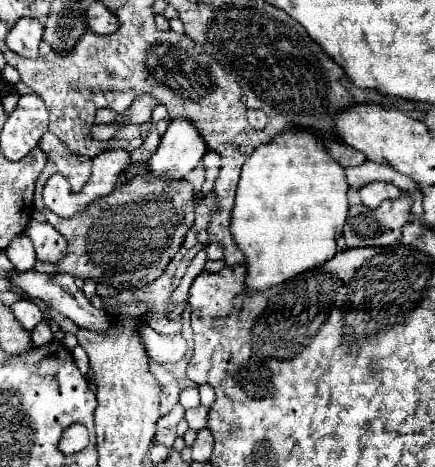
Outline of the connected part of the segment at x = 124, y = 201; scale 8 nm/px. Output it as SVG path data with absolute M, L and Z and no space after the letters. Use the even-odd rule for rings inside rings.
M51 132L41 138L41 148L47 154L47 166L37 180L35 208L47 216L47 222L59 230L59 234L69 234L69 248L63 262L37 262L35 270L45 274L67 272L71 276L83 280L93 278L115 288L139 288L161 278L195 222L193 186L187 180L155 178L145 164L131 164L127 170L123 170L123 174L119 174L111 194L91 202L83 214L61 218L49 212L43 204L45 180L49 180L53 174L61 174L71 180L71 190L79 192L85 180L89 180L91 160L87 156L71 154L71 150L67 150L67 146Z

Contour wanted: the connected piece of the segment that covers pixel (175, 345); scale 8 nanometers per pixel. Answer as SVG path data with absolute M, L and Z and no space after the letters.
M143 326L139 330L143 344L147 346L147 354L151 362L175 362L183 358L187 352L187 342L181 334L177 336L161 336L153 328Z

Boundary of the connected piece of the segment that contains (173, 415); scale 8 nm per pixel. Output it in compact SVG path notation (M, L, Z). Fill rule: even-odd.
M175 404L173 408L171 408L171 412L167 414L167 416L163 416L159 422L157 422L157 428L167 428L167 426L177 426L177 422L183 418L183 414L185 414L185 410L183 410L183 406L181 404Z

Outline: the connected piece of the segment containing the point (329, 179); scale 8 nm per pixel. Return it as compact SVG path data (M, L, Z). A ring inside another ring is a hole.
M309 130L281 132L281 134L277 134L269 144L259 146L259 148L247 158L247 162L243 164L243 172L241 172L239 186L237 186L237 198L235 198L233 218L231 218L231 232L233 232L233 238L235 238L237 246L239 246L239 250L245 254L245 264L247 264L245 284L247 284L247 290L249 290L249 292L253 292L253 290L259 292L259 290L267 290L269 286L283 284L285 280L289 280L289 278L305 272L305 270L311 270L311 268L315 268L315 266L321 266L323 262L327 262L329 258L335 256L335 252L337 252L337 238L339 238L339 234L343 232L343 224L345 224L347 212L349 212L347 190L349 190L349 184L347 184L345 168L339 166L339 162L335 162L335 160L327 154L321 136L315 134L315 132L309 132Z

